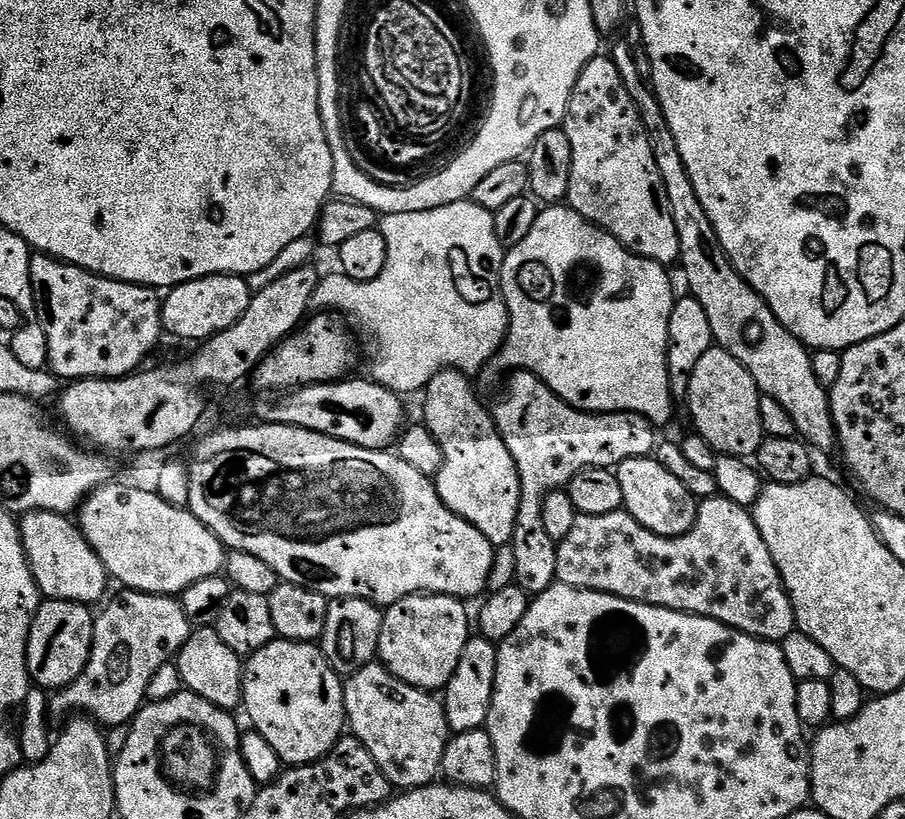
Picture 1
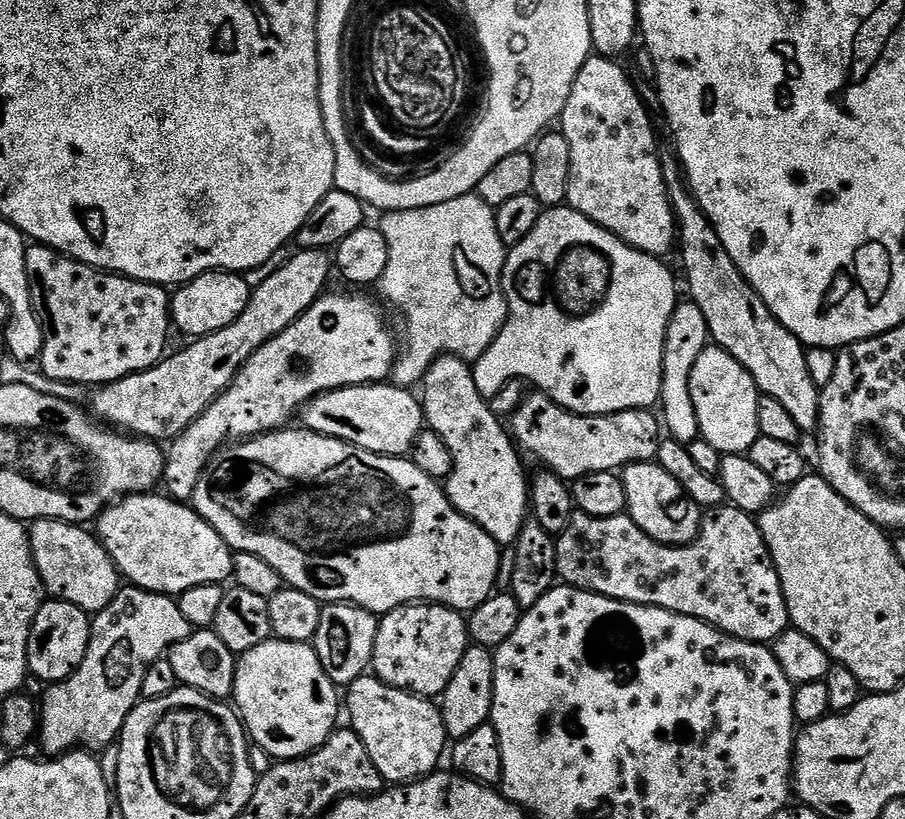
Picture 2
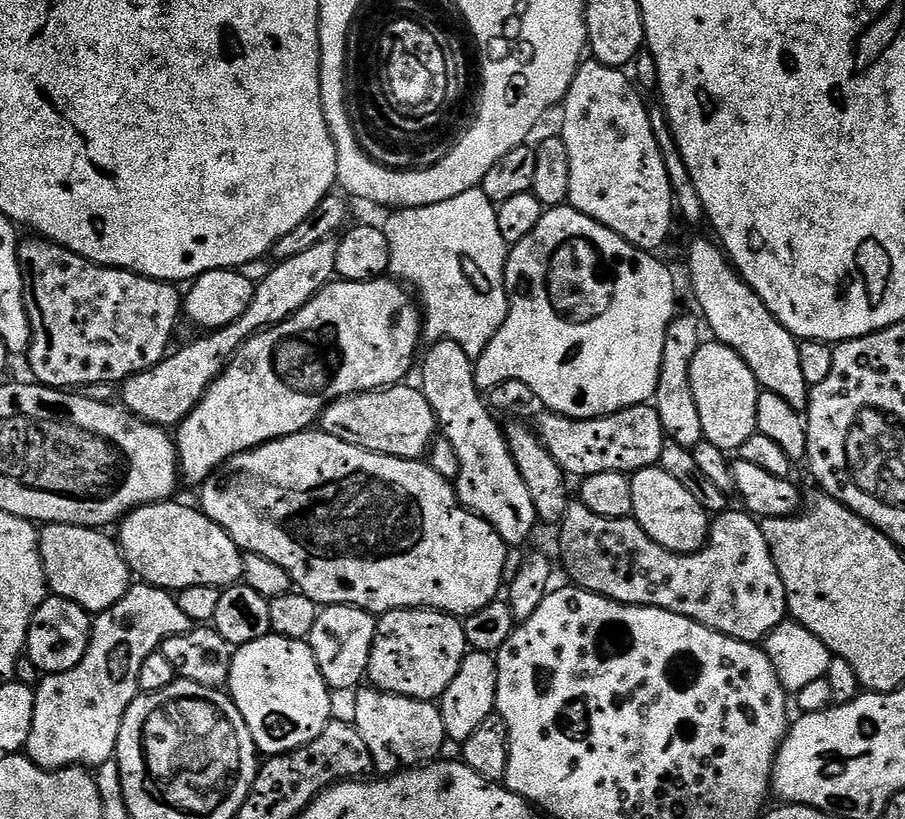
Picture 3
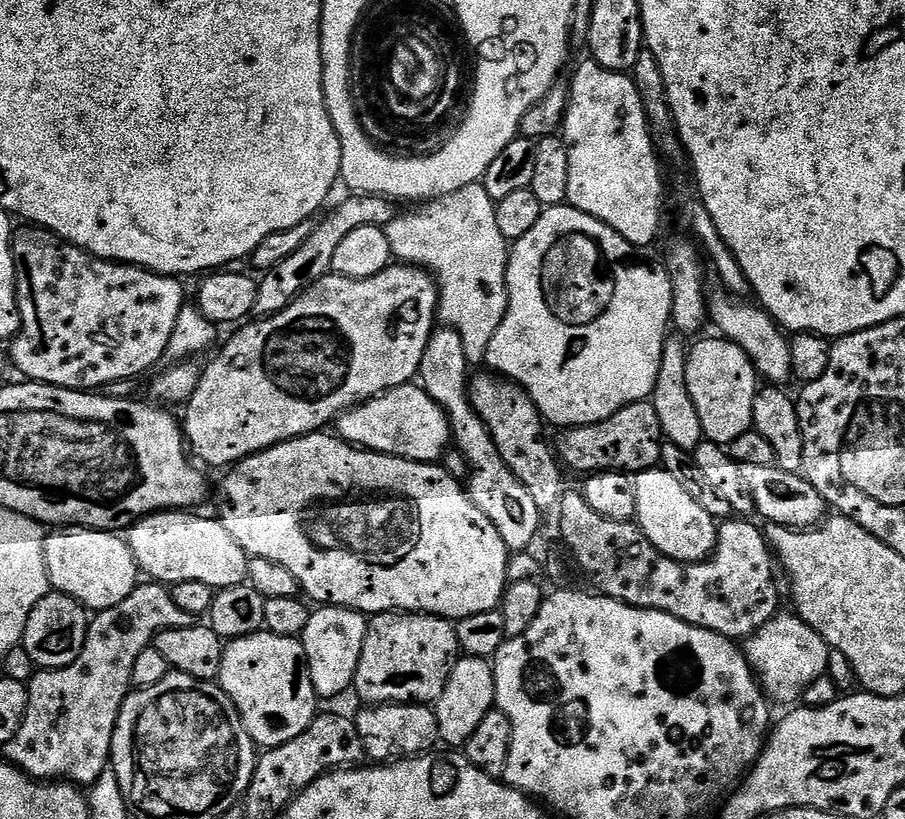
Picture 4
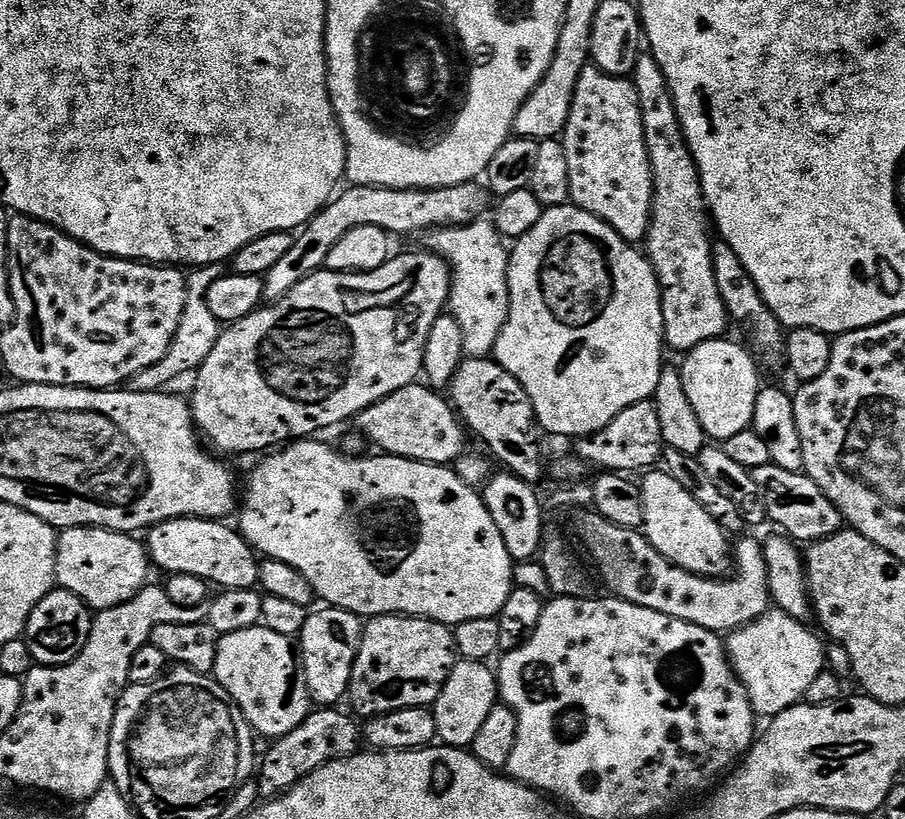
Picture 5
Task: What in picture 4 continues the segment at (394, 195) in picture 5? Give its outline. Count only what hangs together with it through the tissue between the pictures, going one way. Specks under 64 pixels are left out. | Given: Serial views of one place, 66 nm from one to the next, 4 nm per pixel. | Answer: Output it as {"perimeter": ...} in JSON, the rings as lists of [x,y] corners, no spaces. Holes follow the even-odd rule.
{"perimeter":[[[352,194],[347,198],[349,200],[342,201],[321,224],[317,223],[313,227],[310,238],[306,238],[306,242],[302,242],[302,246],[298,246],[298,250],[294,250],[294,254],[290,254],[290,258],[278,262],[278,266],[274,266],[259,277],[254,302],[254,313],[257,317],[273,316],[286,310],[290,301],[295,300],[310,285],[316,284],[321,278],[329,275],[332,272],[334,250],[338,250],[338,242],[342,242],[342,238],[346,238],[346,234],[358,230],[358,226],[367,224],[386,226],[398,216],[397,205],[387,196]]]}

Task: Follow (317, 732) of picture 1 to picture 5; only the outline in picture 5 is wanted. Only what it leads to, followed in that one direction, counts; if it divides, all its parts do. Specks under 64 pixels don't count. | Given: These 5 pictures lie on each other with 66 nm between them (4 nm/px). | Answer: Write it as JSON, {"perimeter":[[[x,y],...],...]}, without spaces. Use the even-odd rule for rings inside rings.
{"perimeter":[[[263,626],[234,630],[234,634],[221,636],[214,679],[240,707],[257,737],[275,738],[290,734],[294,726],[302,726],[313,707],[304,665],[300,663],[293,637],[274,634],[274,630]]]}

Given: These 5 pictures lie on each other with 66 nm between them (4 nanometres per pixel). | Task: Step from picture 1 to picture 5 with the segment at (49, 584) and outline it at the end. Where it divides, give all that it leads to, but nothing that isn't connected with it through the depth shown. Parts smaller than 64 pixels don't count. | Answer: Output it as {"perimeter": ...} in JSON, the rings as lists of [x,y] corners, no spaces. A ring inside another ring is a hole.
{"perimeter":[[[66,528],[56,542],[56,582],[70,594],[83,600],[92,610],[113,608],[138,594],[149,583],[150,561],[145,545],[136,541],[135,535],[111,532],[108,528]]]}

